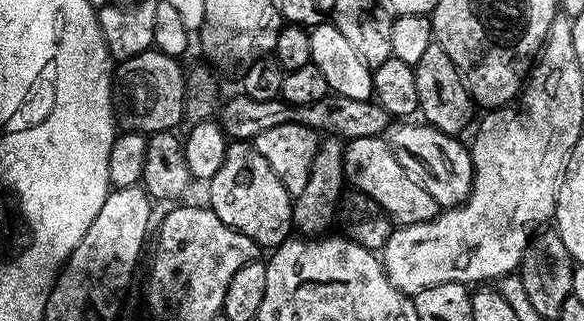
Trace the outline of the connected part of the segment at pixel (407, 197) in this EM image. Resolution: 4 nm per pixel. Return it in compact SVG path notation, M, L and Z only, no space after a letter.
M379 135L349 139L344 143L344 177L355 190L366 193L366 197L374 197L374 201L378 201L378 205L382 205L392 218L393 224L425 223L436 218L442 210L434 197L430 197L430 193L426 193L426 189L422 189L422 185L418 185L402 165L398 165L398 157L394 157L387 138Z

